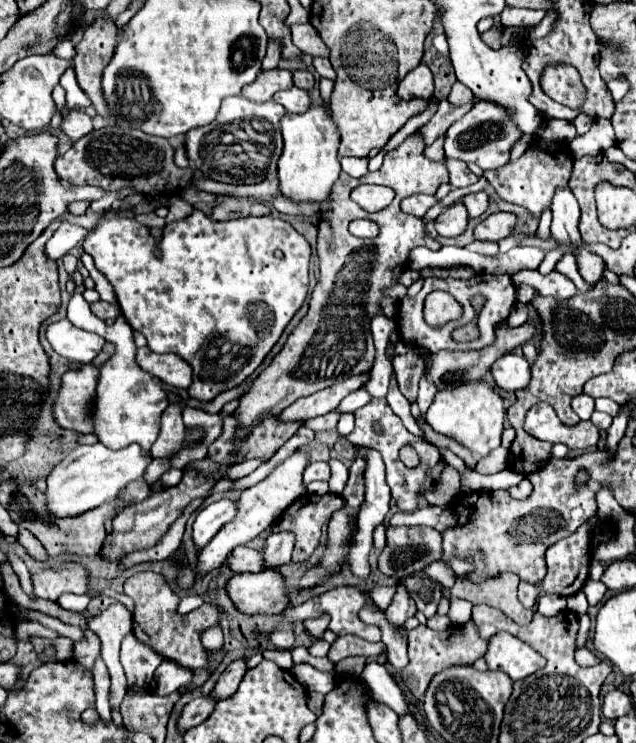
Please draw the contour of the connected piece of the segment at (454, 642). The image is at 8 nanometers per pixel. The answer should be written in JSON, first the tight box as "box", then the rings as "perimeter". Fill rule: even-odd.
{"box":[402,620,488,700],"perimeter":[[[468,620],[464,626],[450,626],[444,632],[434,632],[428,626],[420,624],[418,628],[410,632],[410,646],[408,646],[410,662],[402,670],[402,682],[414,694],[416,700],[422,700],[436,672],[442,672],[444,668],[450,668],[452,664],[474,664],[478,658],[484,656],[486,648],[488,648],[488,640],[480,638],[472,620]]]}

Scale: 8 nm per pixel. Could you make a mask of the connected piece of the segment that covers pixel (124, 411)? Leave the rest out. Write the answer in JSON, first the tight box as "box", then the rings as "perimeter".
{"box":[68,294,168,452],"perimeter":[[[76,294],[68,304],[68,320],[74,326],[96,332],[98,336],[114,344],[114,356],[110,358],[110,362],[104,362],[102,368],[98,368],[96,396],[90,412],[94,436],[100,444],[112,450],[126,448],[128,444],[140,444],[144,452],[150,452],[150,446],[160,434],[160,416],[168,406],[168,394],[164,392],[162,382],[156,380],[156,376],[152,376],[150,372],[142,372],[142,368],[136,364],[136,346],[132,340],[130,324],[120,316],[116,322],[107,325],[92,313],[90,305],[84,302],[80,294]]]}

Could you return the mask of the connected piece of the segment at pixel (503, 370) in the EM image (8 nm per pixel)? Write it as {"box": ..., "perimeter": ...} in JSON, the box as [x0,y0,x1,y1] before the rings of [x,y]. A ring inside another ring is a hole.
{"box":[490,352,530,390],"perimeter":[[[512,352],[496,360],[490,368],[494,382],[504,390],[520,390],[530,382],[530,364],[524,356]]]}

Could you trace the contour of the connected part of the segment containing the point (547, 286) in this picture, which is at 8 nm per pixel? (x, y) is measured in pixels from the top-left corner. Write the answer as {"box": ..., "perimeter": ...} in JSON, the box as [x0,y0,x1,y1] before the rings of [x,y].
{"box":[512,270,576,298],"perimeter":[[[520,270],[512,276],[515,286],[519,284],[532,284],[538,294],[542,296],[558,296],[558,298],[570,298],[576,294],[576,286],[570,278],[564,274],[552,270],[550,274],[542,276],[538,270]]]}

